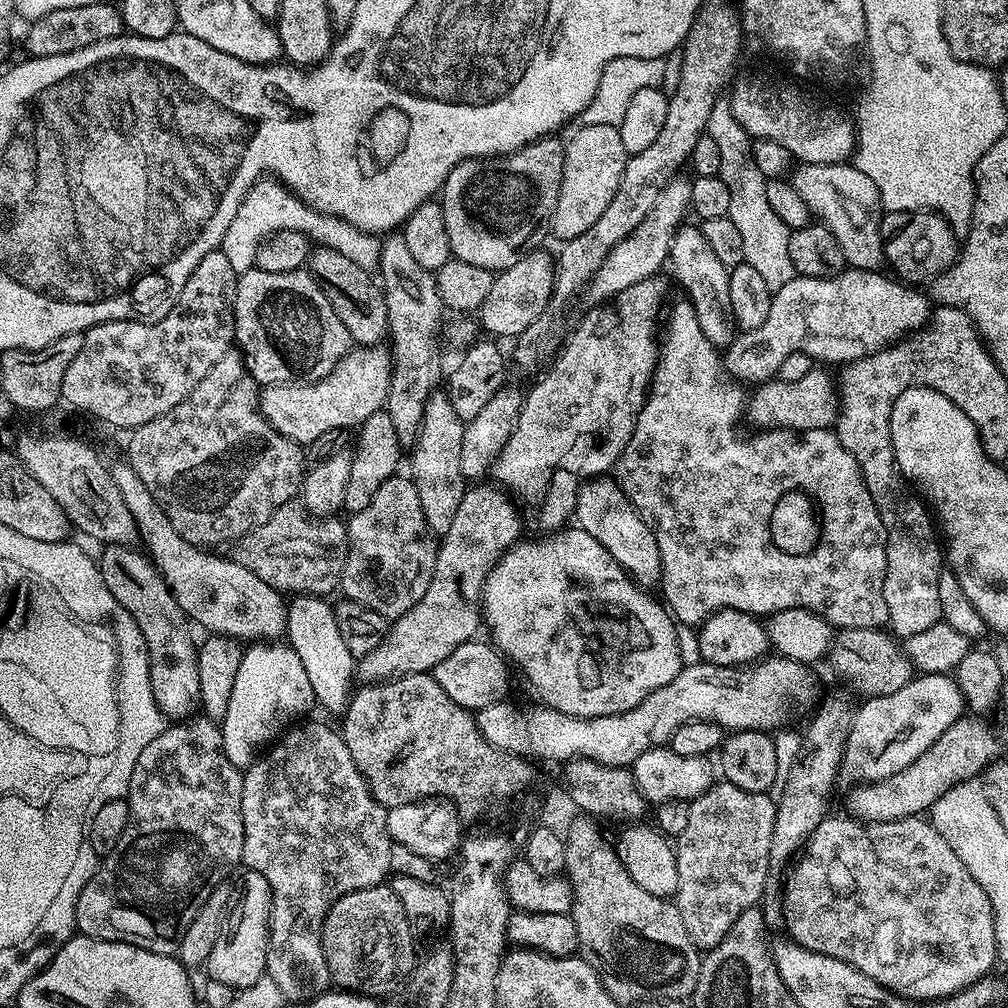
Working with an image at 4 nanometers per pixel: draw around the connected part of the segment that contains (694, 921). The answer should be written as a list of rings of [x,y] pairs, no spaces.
[[[727,782],[713,783],[708,791],[703,792],[701,796],[696,797],[688,805],[690,810],[690,822],[686,822],[686,827],[682,829],[682,834],[675,837],[674,847],[676,849],[676,861],[678,862],[678,882],[680,886],[676,891],[674,903],[680,912],[682,918],[682,926],[686,926],[686,934],[690,934],[693,944],[697,949],[707,950],[718,946],[718,942],[722,942],[722,938],[726,938],[726,934],[730,930],[730,926],[734,926],[734,922],[738,919],[747,908],[759,905],[764,895],[764,887],[770,875],[770,838],[774,834],[774,818],[776,817],[776,801],[768,797],[767,792],[751,792],[750,790],[742,790],[738,786]]]

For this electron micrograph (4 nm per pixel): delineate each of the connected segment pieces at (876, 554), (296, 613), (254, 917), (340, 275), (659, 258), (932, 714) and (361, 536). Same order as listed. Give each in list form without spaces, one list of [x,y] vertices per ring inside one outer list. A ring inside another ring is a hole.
[[[683,302],[672,312],[672,321],[668,324],[668,337],[662,340],[662,351],[659,353],[656,370],[652,376],[648,398],[645,400],[642,410],[638,414],[638,422],[634,426],[634,434],[630,442],[624,448],[619,461],[614,469],[615,479],[620,488],[628,495],[637,512],[650,522],[650,527],[656,534],[658,550],[660,551],[660,583],[659,587],[664,588],[663,603],[669,612],[681,625],[693,624],[699,626],[708,619],[714,612],[721,608],[733,608],[739,612],[750,612],[757,618],[767,618],[773,612],[786,610],[787,608],[805,608],[811,612],[817,612],[821,618],[827,620],[833,629],[842,628],[878,628],[883,629],[888,623],[888,611],[886,610],[886,598],[884,597],[884,579],[886,578],[886,550],[884,549],[884,527],[882,518],[874,506],[874,498],[868,489],[868,483],[864,480],[862,470],[842,446],[835,431],[819,428],[818,430],[806,430],[805,432],[791,432],[789,428],[773,428],[771,430],[760,430],[749,440],[743,440],[736,436],[736,422],[741,420],[742,413],[746,408],[746,392],[743,392],[739,383],[733,382],[722,369],[722,356],[702,334],[702,326],[698,326],[698,318],[694,314],[691,303]],[[802,491],[808,493],[818,505],[819,515],[822,517],[822,536],[848,536],[848,548],[854,548],[854,558],[850,560],[848,574],[852,576],[850,582],[844,582],[842,592],[798,592],[800,582],[790,582],[784,574],[770,574],[770,566],[774,562],[762,562],[762,548],[772,540],[770,538],[770,514],[774,514],[774,506],[778,498],[782,498],[787,492]]]
[[[292,596],[288,609],[288,627],[286,640],[293,650],[302,658],[302,666],[306,666],[306,678],[310,678],[310,686],[314,686],[316,704],[324,708],[347,709],[350,699],[350,676],[354,672],[354,657],[346,650],[346,642],[342,642],[342,634],[338,631],[336,609],[327,599],[318,596]]]
[[[250,871],[243,875],[244,885],[238,888],[238,895],[225,915],[222,934],[218,934],[218,942],[214,942],[214,950],[210,950],[206,965],[211,979],[226,982],[226,986],[237,990],[253,986],[260,976],[265,975],[268,967],[268,919],[272,913],[272,891],[266,878]]]
[[[319,246],[313,247],[308,253],[307,271],[311,272],[330,298],[338,318],[346,330],[350,330],[353,341],[360,346],[368,346],[379,336],[387,337],[390,332],[388,307],[384,301],[381,285],[374,279],[373,273],[362,270],[362,266],[350,262],[350,258],[338,254],[338,250],[330,250]]]
[[[673,178],[658,194],[658,202],[638,222],[638,226],[626,238],[620,242],[608,254],[604,261],[598,266],[596,272],[586,285],[584,300],[588,306],[600,306],[605,302],[611,301],[622,290],[634,286],[638,282],[651,279],[657,275],[660,267],[665,267],[668,260],[668,251],[672,249],[672,235],[677,228],[685,221],[684,211],[687,213],[692,206],[692,185],[686,179]]]
[[[913,675],[902,690],[885,696],[869,696],[852,714],[852,725],[846,738],[844,760],[840,764],[840,776],[849,776],[852,782],[885,780],[898,770],[906,770],[914,758],[921,756],[954,722],[966,712],[962,690],[951,675]]]
[[[397,474],[382,482],[378,494],[370,498],[370,506],[351,513],[346,520],[348,553],[339,591],[385,618],[401,616],[414,607],[426,594],[436,569],[437,545],[422,514],[416,482],[404,476]]]

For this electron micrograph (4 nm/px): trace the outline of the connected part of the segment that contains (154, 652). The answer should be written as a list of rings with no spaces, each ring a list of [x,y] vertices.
[[[110,544],[103,549],[104,553],[98,556],[102,582],[106,582],[106,590],[114,594],[118,606],[126,610],[134,618],[142,638],[146,642],[148,651],[148,673],[150,674],[150,690],[154,696],[154,702],[159,706],[160,712],[172,722],[180,722],[185,718],[191,717],[200,706],[200,691],[198,690],[198,651],[197,641],[192,641],[193,629],[190,627],[188,616],[178,606],[174,594],[168,588],[155,565],[141,552],[135,552],[137,549],[123,544]]]

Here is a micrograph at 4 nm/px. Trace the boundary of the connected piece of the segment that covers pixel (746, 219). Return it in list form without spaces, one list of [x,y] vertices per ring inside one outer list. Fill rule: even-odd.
[[[721,98],[710,110],[710,122],[706,133],[714,142],[718,142],[718,150],[722,157],[719,178],[726,182],[726,190],[730,190],[730,210],[728,217],[734,226],[738,226],[742,234],[742,254],[744,263],[754,266],[758,275],[766,282],[766,286],[773,290],[786,286],[796,277],[794,262],[790,262],[790,238],[792,232],[774,214],[770,201],[766,199],[766,186],[768,179],[758,170],[756,159],[752,153],[754,147],[753,137],[738,126],[727,99]]]

